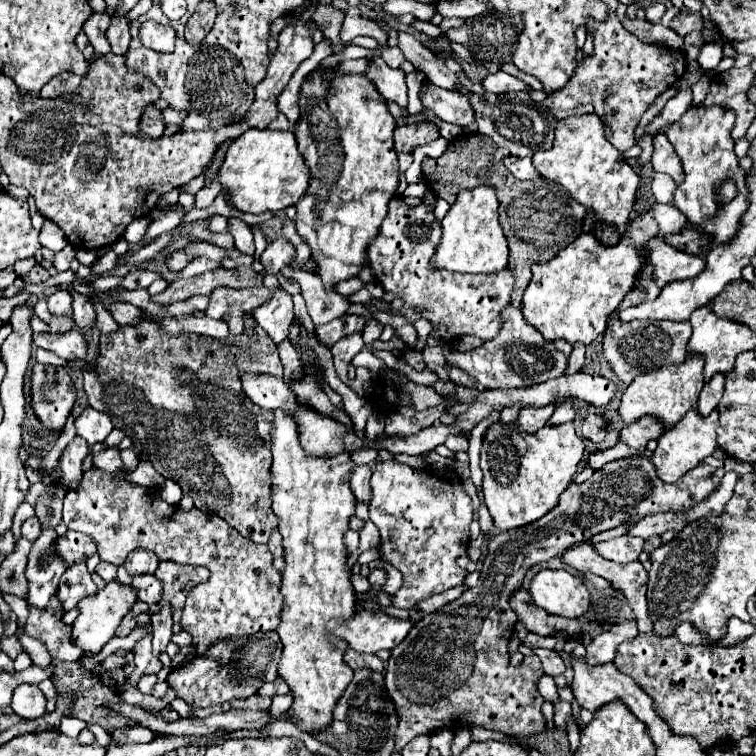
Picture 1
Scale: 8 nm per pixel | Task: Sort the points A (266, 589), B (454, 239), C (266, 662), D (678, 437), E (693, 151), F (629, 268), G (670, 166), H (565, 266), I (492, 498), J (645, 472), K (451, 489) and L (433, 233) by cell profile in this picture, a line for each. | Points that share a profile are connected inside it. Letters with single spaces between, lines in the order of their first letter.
A
B
C
D
E
F H
G
I
J
K
L

